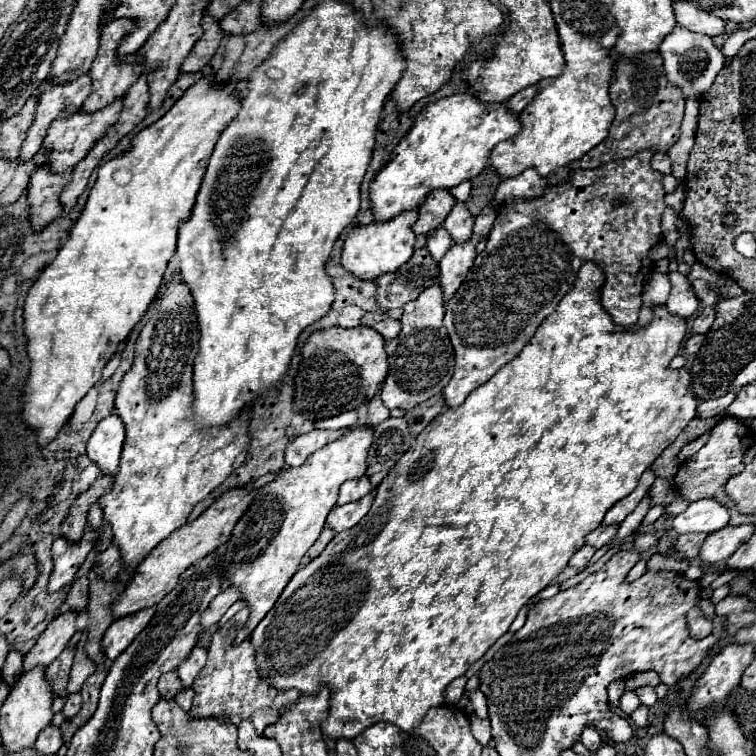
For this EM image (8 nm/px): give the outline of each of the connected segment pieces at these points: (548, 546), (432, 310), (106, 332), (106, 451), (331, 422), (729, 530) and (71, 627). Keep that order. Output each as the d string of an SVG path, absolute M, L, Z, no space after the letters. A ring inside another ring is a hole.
M587 261L587 263L579 269L579 277L577 277L577 281L575 281L575 287L563 297L561 305L559 305L549 317L543 319L543 323L537 327L535 335L533 335L533 337L529 339L529 343L521 349L521 353L519 353L513 361L509 361L507 365L503 365L503 367L499 369L499 373L497 373L491 381L483 383L483 385L477 387L473 393L469 393L469 397L463 401L463 405L459 405L457 409L445 409L439 417L435 417L435 421L431 421L431 423L419 433L419 437L415 439L413 447L399 459L399 463L397 463L397 465L389 471L389 475L381 481L371 511L369 511L369 513L359 521L359 525L355 525L353 529L347 529L347 531L337 533L337 535L331 539L331 543L319 553L319 557L315 557L309 565L301 567L301 569L293 575L293 579L289 581L289 585L283 589L283 593L281 593L279 599L277 599L277 615L275 615L275 605L273 605L273 609L265 615L265 619L255 627L255 631L253 631L253 635L251 635L251 643L253 643L255 651L257 651L257 667L259 667L259 675L261 675L265 681L269 681L269 683L271 683L273 687L277 687L279 691L287 691L287 689L291 689L291 687L297 687L297 689L299 689L301 693L305 693L305 695L307 695L307 693L317 693L323 685L329 687L329 691L331 691L331 709L329 709L329 717L327 717L327 719L323 721L323 725L321 725L323 735L339 735L339 737L353 739L355 735L363 733L363 729L367 729L367 727L371 727L371 725L375 725L375 723L379 723L379 721L389 721L389 723L401 727L403 731L409 731L409 729L413 729L415 725L419 725L419 721L425 717L425 713L427 713L431 707L445 705L445 701L443 701L443 693L445 693L447 685L449 685L453 679L465 675L465 671L469 669L469 665L475 663L479 657L483 657L485 651L487 651L487 649L489 649L501 635L505 635L505 633L509 631L509 627L511 627L511 623L515 621L519 609L521 609L531 597L535 597L541 589L545 589L545 587L547 587L547 585L549 585L549 583L551 583L551 581L565 569L565 565L569 563L571 555L573 555L579 547L585 545L585 535L591 533L591 529L597 529L597 527L601 525L605 513L607 513L619 499L627 497L627 495L637 487L637 481L639 481L639 477L643 475L643 471L645 471L647 467L653 465L653 461L655 461L655 459L657 459L657 457L659 457L659 455L661 455L661 453L663 453L663 451L677 439L677 435L679 435L679 433L689 425L689 421L695 417L697 397L691 387L692 375L690 371L687 369L676 370L669 367L671 359L679 353L679 349L681 349L681 345L683 345L683 339L685 339L685 335L687 335L687 319L669 313L667 307L663 305L663 307L653 307L653 319L649 321L649 325L645 325L645 327L641 327L641 325L633 325L633 327L625 329L625 327L621 327L621 325L615 325L613 319L611 319L611 315L603 309L603 305L601 305L601 297L599 297L601 287L603 287L603 271L601 271L593 261Z
M435 281L431 287L421 291L421 295L403 307L401 317L401 333L385 345L389 355L389 373L385 377L385 387L381 391L381 401L389 409L413 409L423 401L439 395L443 387L453 377L455 353L449 341L447 329L443 327L443 313L445 313L445 297L443 287Z
M205 77L185 91L185 95L163 115L159 121L137 133L129 151L107 161L97 175L89 193L87 205L77 219L69 241L61 247L55 261L47 265L25 299L23 319L29 355L29 377L23 385L23 423L35 431L39 447L51 443L53 437L65 427L75 405L89 393L101 379L107 361L117 347L129 337L133 327L145 315L149 303L155 299L163 273L177 249L179 225L191 217L201 179L211 157L211 149L219 133L235 119L239 111L239 97L233 85L215 85ZM127 171L129 181L117 183L115 173Z
M111 413L101 419L87 443L87 455L101 467L103 473L115 473L121 457L121 445L125 439L125 425L119 415Z
M356 410L345 411L345 413L339 413L331 419L321 419L321 421L315 421L315 427L321 427L321 429L343 429L343 427L351 427L355 425L358 420L358 412Z
M727 525L719 531L713 531L707 535L705 543L701 545L701 561L703 563L715 563L729 559L751 535L755 533L755 525Z
M61 611L45 629L45 633L37 639L33 649L23 659L23 671L33 669L37 665L51 665L59 653L67 647L69 639L77 631L75 619L79 617L77 611Z

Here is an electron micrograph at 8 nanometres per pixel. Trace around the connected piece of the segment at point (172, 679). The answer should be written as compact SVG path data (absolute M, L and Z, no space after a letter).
M167 673L167 675L163 675L159 679L159 691L161 691L163 697L175 699L177 693L183 691L183 685L181 685L181 681L179 681L179 677L175 673Z

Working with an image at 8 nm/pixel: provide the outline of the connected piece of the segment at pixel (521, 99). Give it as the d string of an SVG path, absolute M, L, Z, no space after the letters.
M533 85L533 87L527 87L527 89L523 89L523 91L519 91L519 93L515 93L505 105L507 105L507 109L511 111L511 113L521 113L523 109L525 109L525 105L535 97L535 93L537 93L537 87Z

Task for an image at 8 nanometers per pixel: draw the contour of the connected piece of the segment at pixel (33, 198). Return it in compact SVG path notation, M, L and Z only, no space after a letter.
M47 165L39 167L37 173L31 175L27 187L27 203L29 203L29 221L35 231L45 229L51 221L55 221L61 215L59 193L63 191L63 185L67 185L69 179L71 171L55 175L47 169Z

